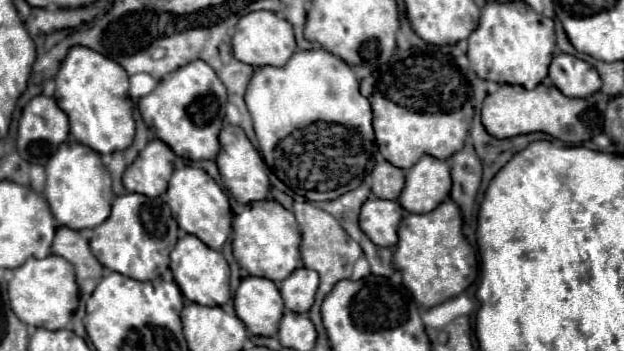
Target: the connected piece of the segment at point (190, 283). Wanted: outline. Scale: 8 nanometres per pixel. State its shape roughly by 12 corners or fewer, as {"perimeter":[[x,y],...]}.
{"perimeter":[[185,234],[171,252],[183,296],[203,306],[231,298],[221,252]]}

